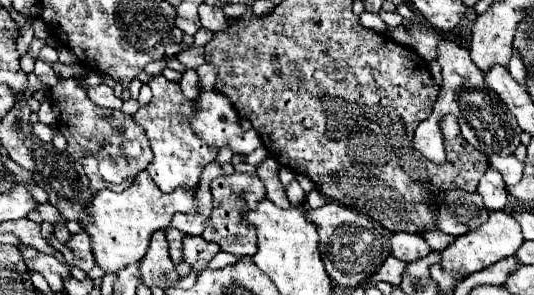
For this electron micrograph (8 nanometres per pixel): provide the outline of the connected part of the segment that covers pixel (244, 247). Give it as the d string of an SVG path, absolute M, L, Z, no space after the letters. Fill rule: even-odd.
M231 174L231 176L215 178L211 182L213 214L207 220L207 228L203 232L203 238L207 242L219 244L219 248L223 252L243 258L243 256L253 256L257 252L257 236L253 236L253 228L241 228L241 224L237 224L237 220L241 220L241 216L237 216L237 212L241 212L241 200L237 200L237 188L245 188L245 192L249 192L249 204L253 204L253 200L259 200L261 196L265 196L263 184L261 184L261 190L257 190L257 178L251 174Z

